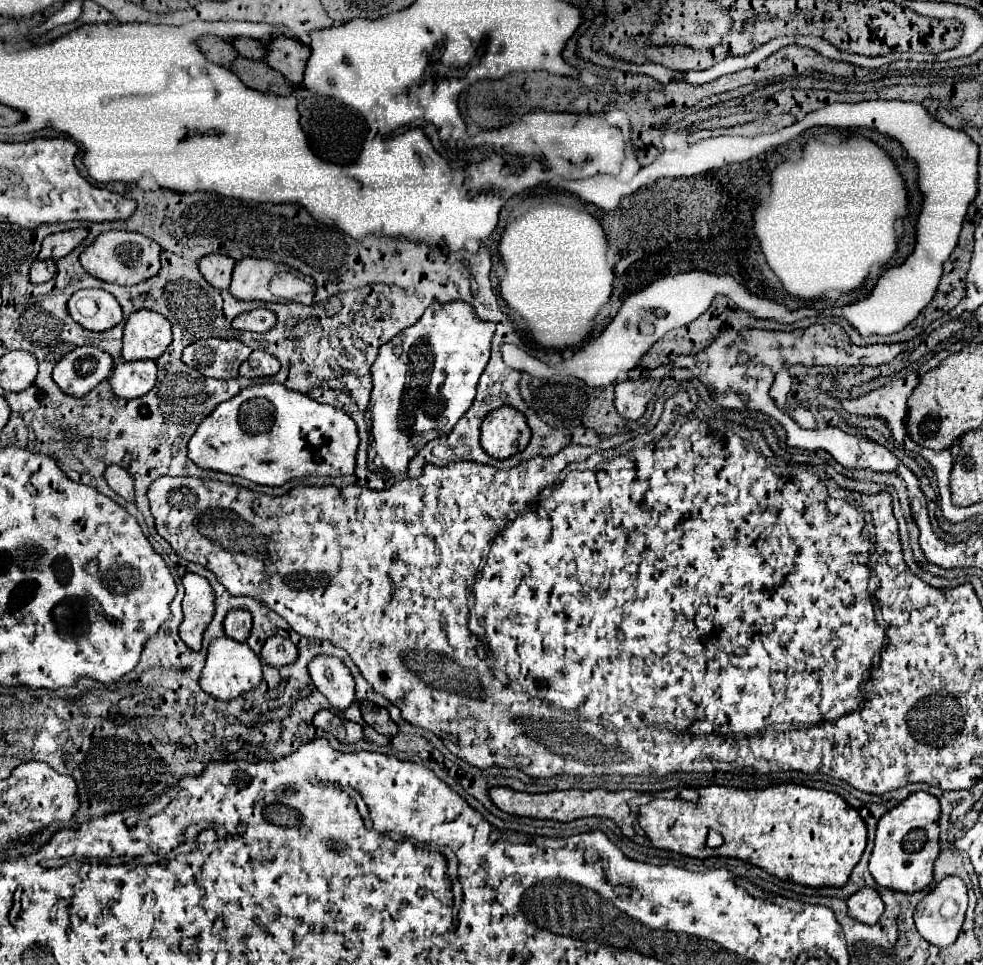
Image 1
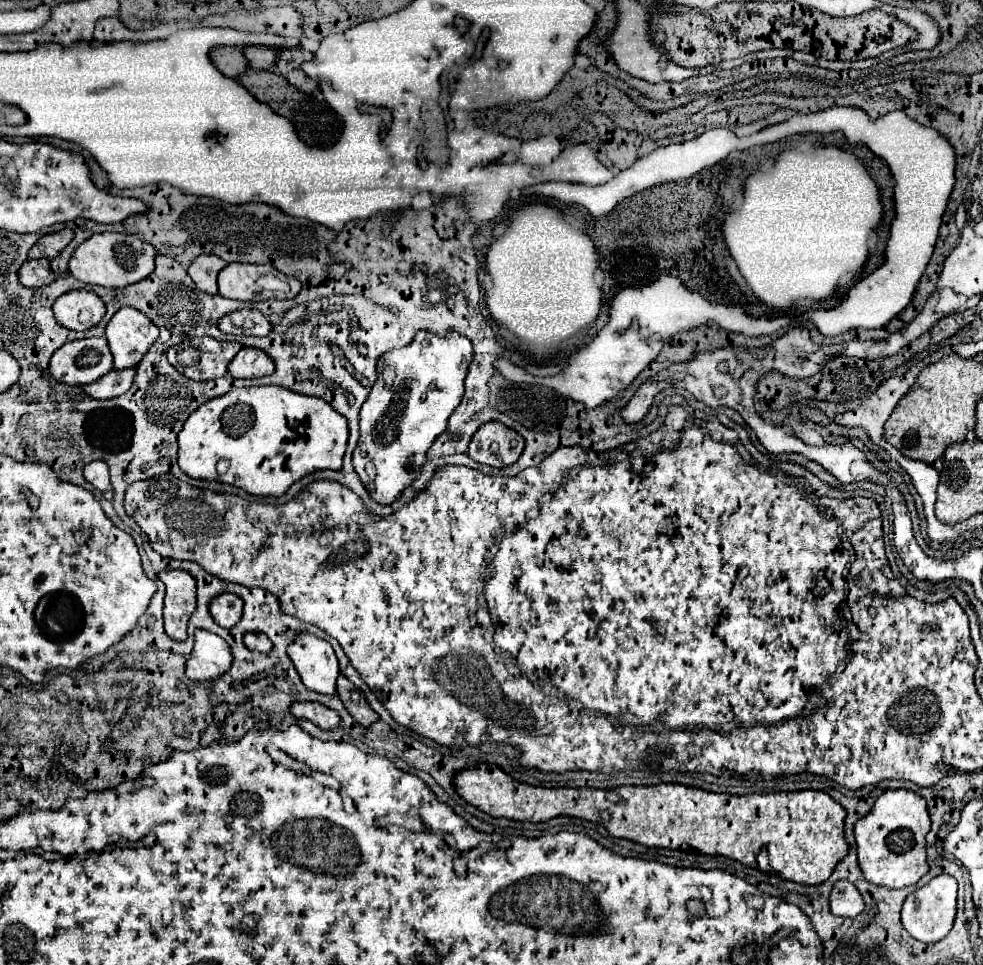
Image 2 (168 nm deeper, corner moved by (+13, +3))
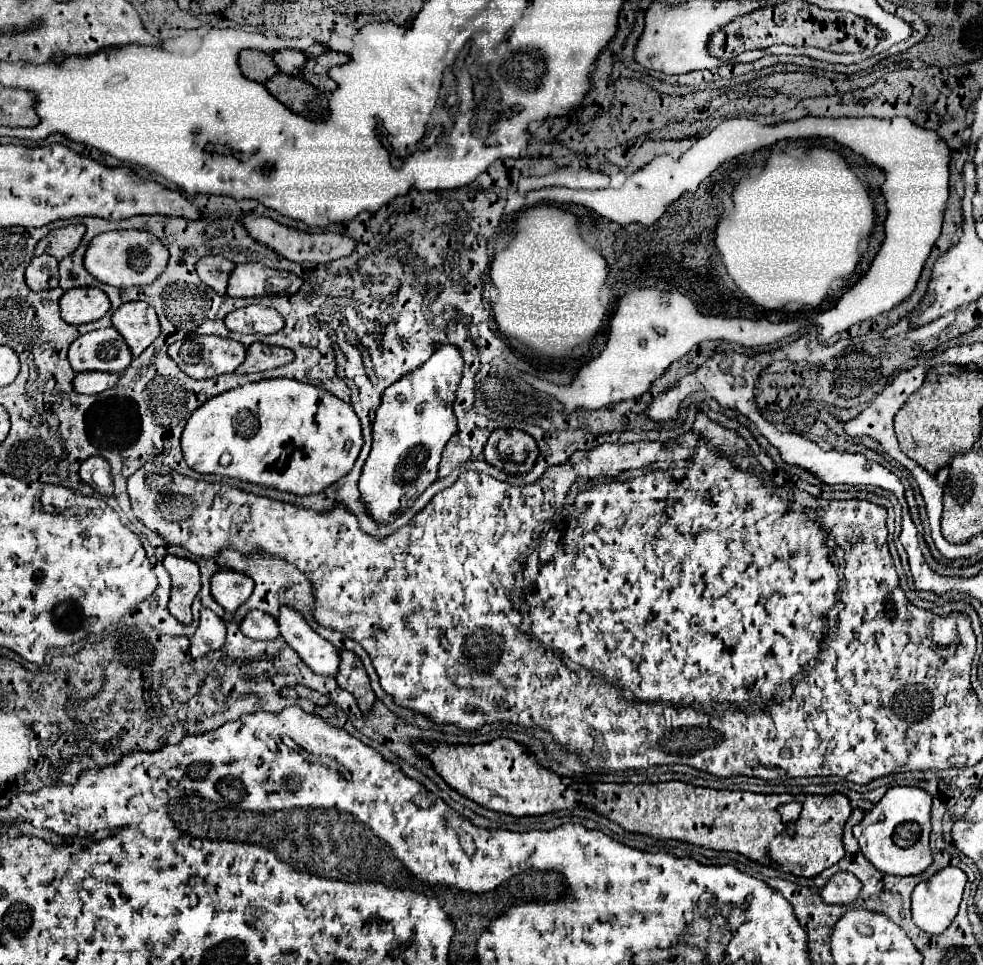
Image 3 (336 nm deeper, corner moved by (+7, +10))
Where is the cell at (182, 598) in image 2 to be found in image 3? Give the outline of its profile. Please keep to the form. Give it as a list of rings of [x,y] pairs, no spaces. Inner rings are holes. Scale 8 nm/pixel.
[[[168,555],[164,559],[164,567],[172,577],[172,593],[168,609],[182,625],[190,625],[192,623],[190,605],[200,591],[198,565],[190,559]]]

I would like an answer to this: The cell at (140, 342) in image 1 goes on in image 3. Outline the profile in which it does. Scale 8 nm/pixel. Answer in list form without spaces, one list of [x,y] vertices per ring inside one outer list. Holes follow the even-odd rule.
[[[130,301],[112,315],[112,327],[126,339],[132,357],[138,357],[160,335],[160,323],[150,303]]]

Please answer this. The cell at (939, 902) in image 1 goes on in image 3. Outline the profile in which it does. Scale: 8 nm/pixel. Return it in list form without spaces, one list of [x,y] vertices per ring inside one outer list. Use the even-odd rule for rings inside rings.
[[[946,867],[946,869],[938,871],[936,875],[932,875],[928,881],[918,883],[916,889],[912,891],[912,921],[914,921],[914,925],[930,935],[940,935],[942,931],[946,931],[958,913],[964,883],[966,883],[966,873],[958,867]]]

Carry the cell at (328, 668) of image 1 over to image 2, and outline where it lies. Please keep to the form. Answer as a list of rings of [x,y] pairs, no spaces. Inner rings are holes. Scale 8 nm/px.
[[[300,632],[288,644],[288,656],[308,690],[328,696],[336,694],[338,658],[326,640]]]

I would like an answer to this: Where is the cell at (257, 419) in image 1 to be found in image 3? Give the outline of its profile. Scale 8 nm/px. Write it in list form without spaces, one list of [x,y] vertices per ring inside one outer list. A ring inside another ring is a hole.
[[[268,379],[246,383],[238,389],[216,395],[192,413],[182,433],[184,459],[194,471],[232,477],[294,495],[320,493],[342,475],[346,475],[352,469],[362,443],[360,421],[348,403],[334,397],[322,387],[308,385],[296,379]],[[224,451],[232,455],[232,461],[226,467],[220,465],[220,455]]]

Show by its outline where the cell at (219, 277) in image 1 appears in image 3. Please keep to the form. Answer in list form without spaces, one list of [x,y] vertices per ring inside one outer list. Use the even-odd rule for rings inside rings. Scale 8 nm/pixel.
[[[206,255],[196,263],[198,277],[220,295],[226,293],[226,285],[228,285],[226,281],[232,269],[234,269],[234,263],[222,255]]]

